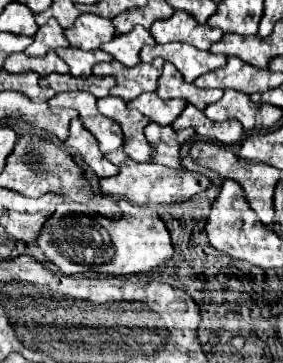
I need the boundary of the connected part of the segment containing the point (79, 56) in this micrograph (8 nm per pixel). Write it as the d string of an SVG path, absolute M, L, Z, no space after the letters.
M59 48L57 54L69 64L73 76L91 76L91 68L97 62L111 62L111 54L103 50L75 50L75 48Z

